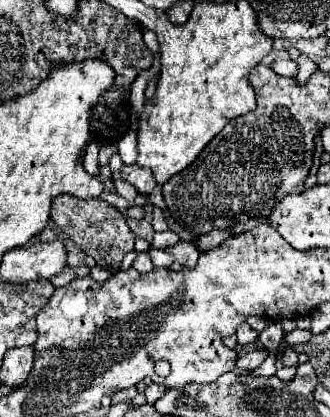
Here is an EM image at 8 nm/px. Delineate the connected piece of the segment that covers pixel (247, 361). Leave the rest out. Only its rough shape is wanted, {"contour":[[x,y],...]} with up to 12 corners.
{"contour":[[266,349],[238,357],[236,369],[254,371],[268,357]]}

